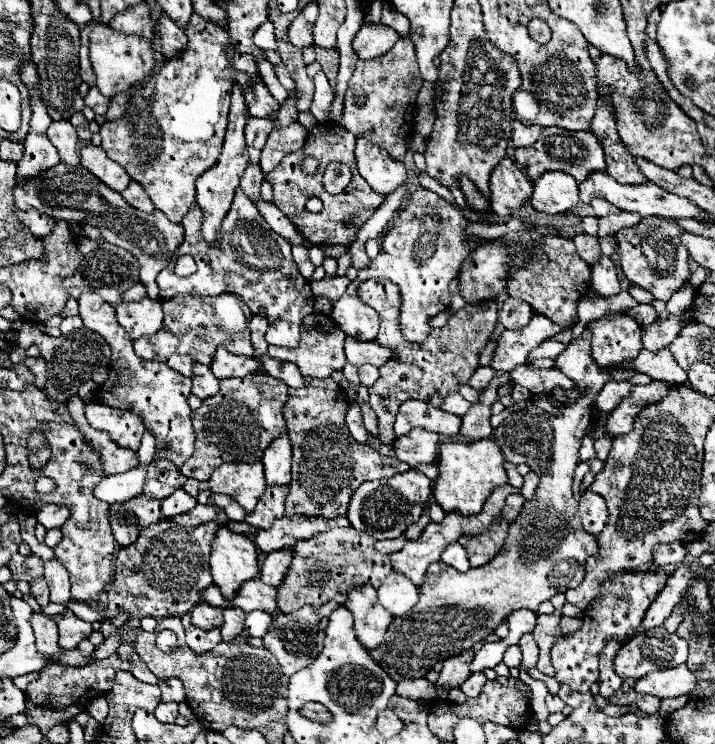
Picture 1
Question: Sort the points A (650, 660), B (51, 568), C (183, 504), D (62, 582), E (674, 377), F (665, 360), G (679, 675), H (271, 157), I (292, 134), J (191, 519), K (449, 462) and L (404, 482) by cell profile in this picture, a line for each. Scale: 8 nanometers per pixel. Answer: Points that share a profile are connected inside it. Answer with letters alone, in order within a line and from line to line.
A
B D
C
E F
G
H I
J
K
L

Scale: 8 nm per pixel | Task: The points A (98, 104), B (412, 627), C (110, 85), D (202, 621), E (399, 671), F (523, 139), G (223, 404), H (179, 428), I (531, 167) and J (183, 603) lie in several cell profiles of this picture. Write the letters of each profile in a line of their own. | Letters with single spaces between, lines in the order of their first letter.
A
B E
C
D
F
G
H
I
J

